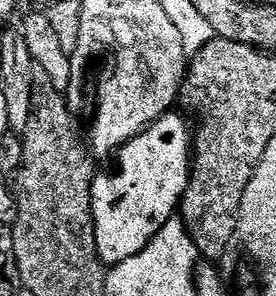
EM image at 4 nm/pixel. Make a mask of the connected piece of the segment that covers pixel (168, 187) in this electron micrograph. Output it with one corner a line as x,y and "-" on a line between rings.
167,111
154,118
141,133
130,138
117,150
118,173
111,177
95,176
92,187
92,211
94,212
94,234
96,247
107,267
119,265
124,259
144,251
148,243
164,227
164,223
175,216
176,210
182,204
182,196
186,184
190,181
192,164
192,129
186,126
186,121
175,111

